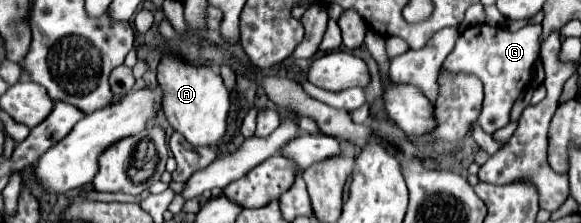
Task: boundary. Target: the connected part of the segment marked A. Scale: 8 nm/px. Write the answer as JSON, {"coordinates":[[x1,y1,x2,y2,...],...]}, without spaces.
{"coordinates":[[163,56,157,72,157,82,165,90,163,96,163,112,169,124,187,138,193,146,213,146,221,144,221,136,227,134,227,120,231,110,231,92,225,88,223,78,211,70,201,66,189,66,173,56]]}

